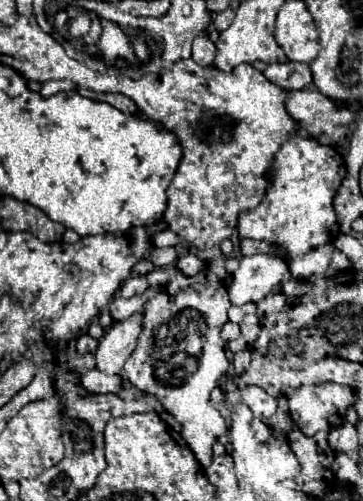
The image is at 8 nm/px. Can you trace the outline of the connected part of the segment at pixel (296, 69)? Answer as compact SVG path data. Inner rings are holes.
M282 62L282 64L270 64L264 70L264 76L286 88L286 90L302 90L312 82L312 76L306 68L306 64L296 64L296 62Z

